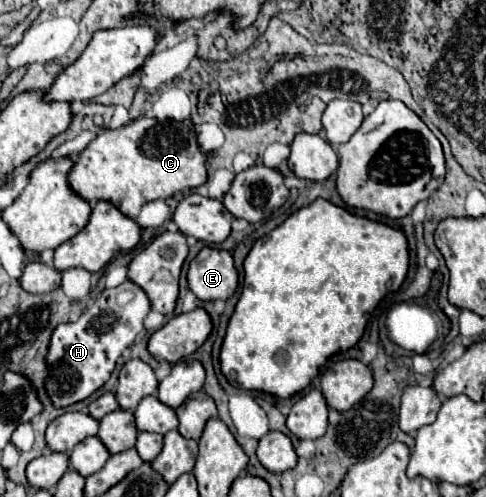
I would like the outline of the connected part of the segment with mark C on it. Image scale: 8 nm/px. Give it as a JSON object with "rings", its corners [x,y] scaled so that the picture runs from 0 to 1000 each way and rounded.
{"rings":[[[286,235],[245,260],[212,260],[158,312],[142,348],[146,380],[175,404],[228,404],[257,437],[278,437],[286,421],[323,400],[409,376],[426,364],[422,312],[405,300],[393,243],[327,243]]]}

